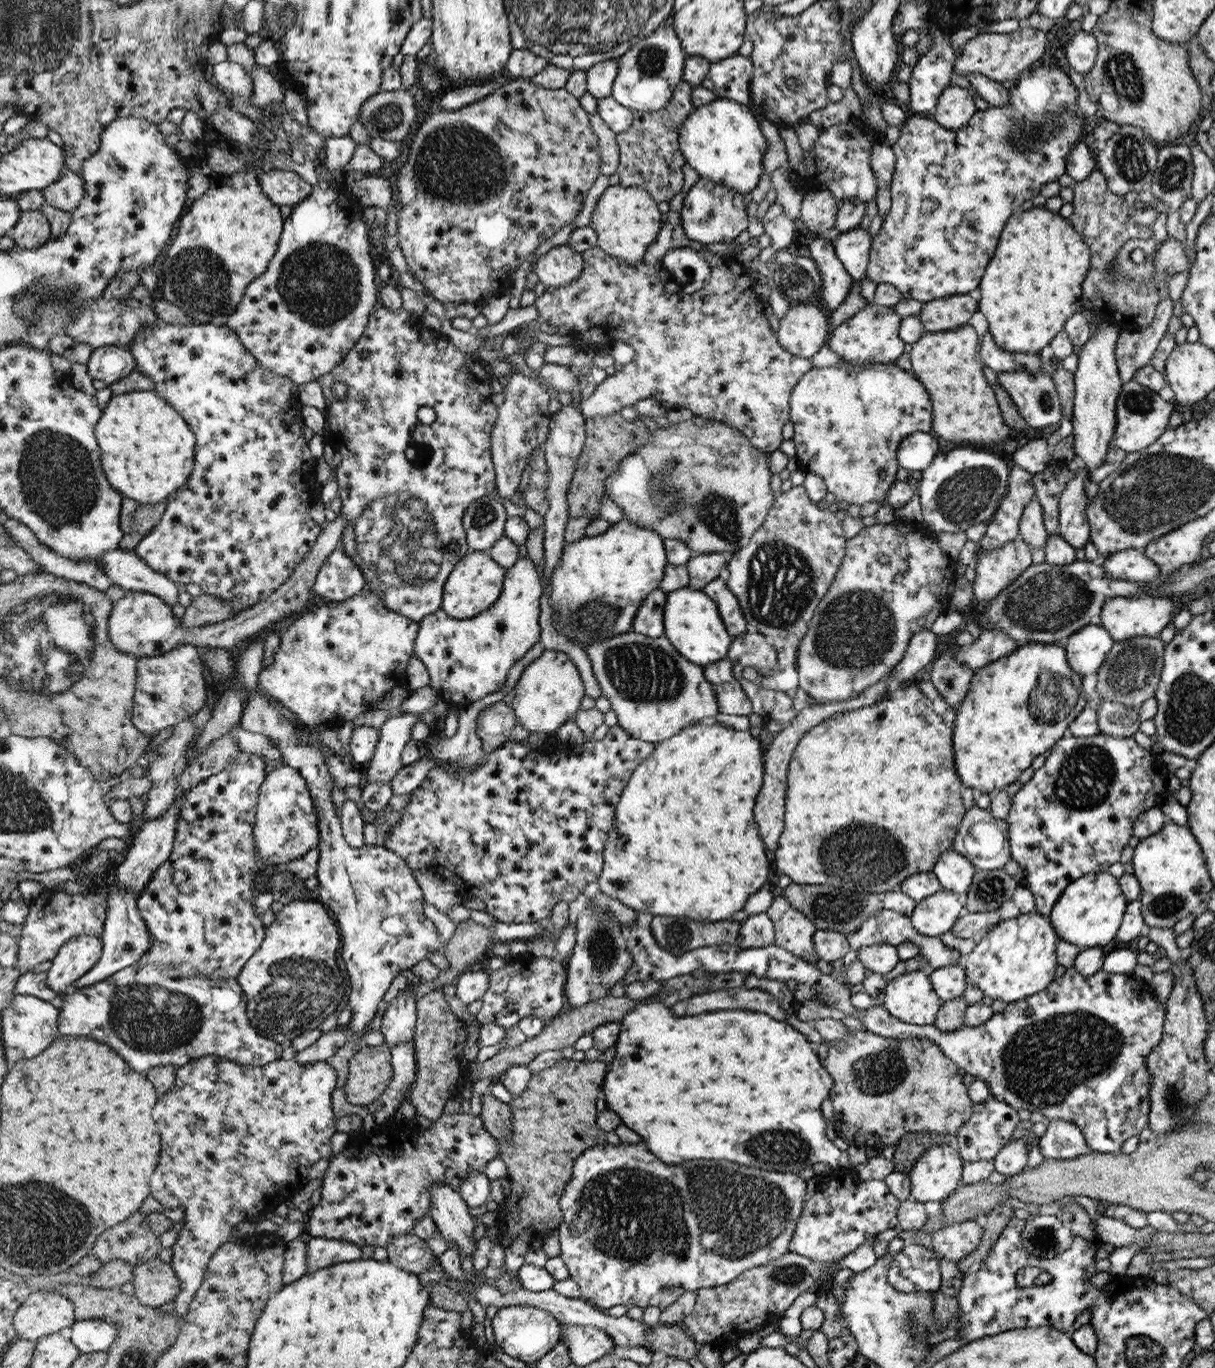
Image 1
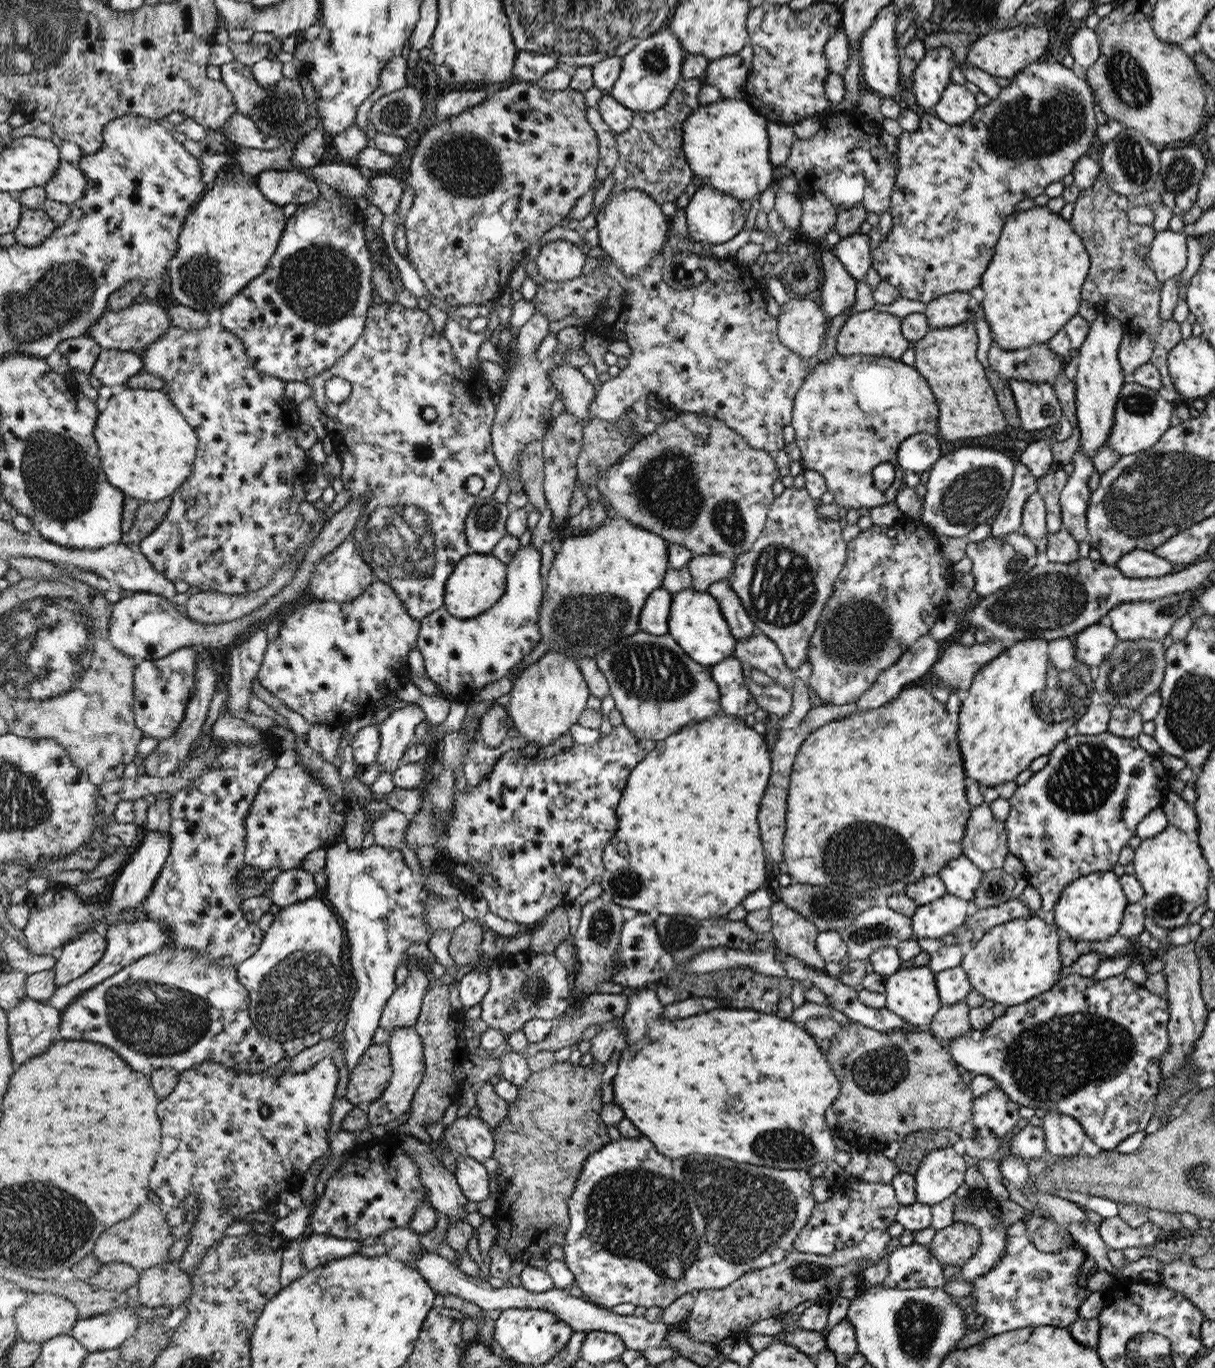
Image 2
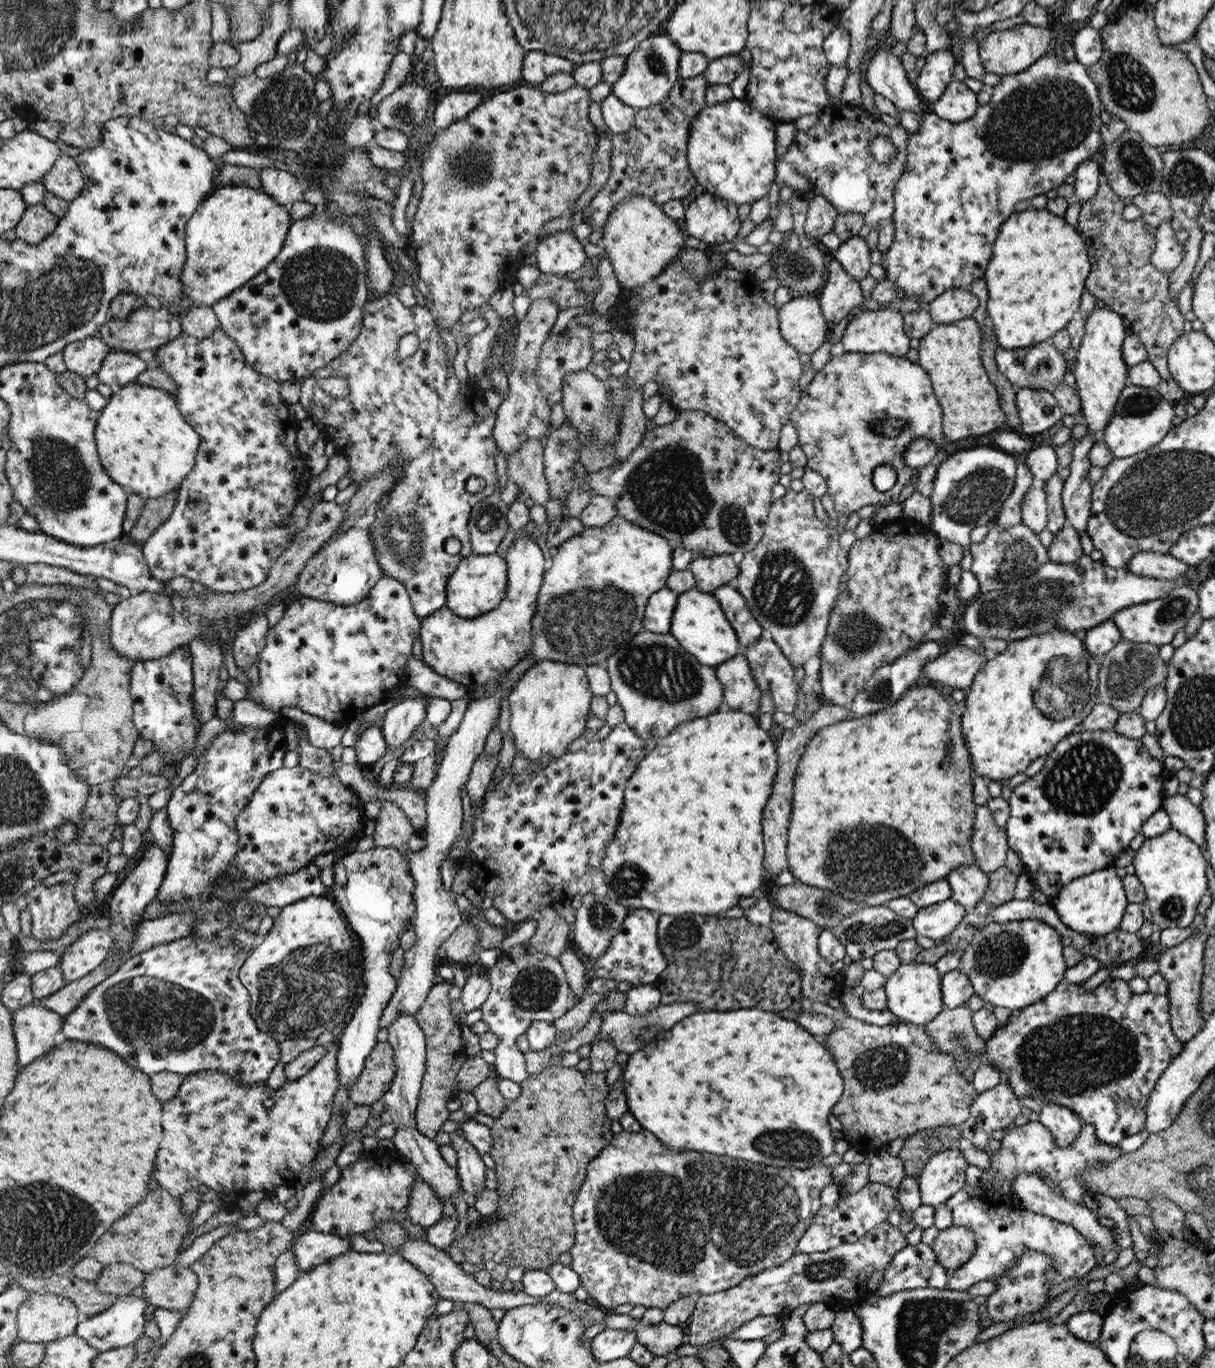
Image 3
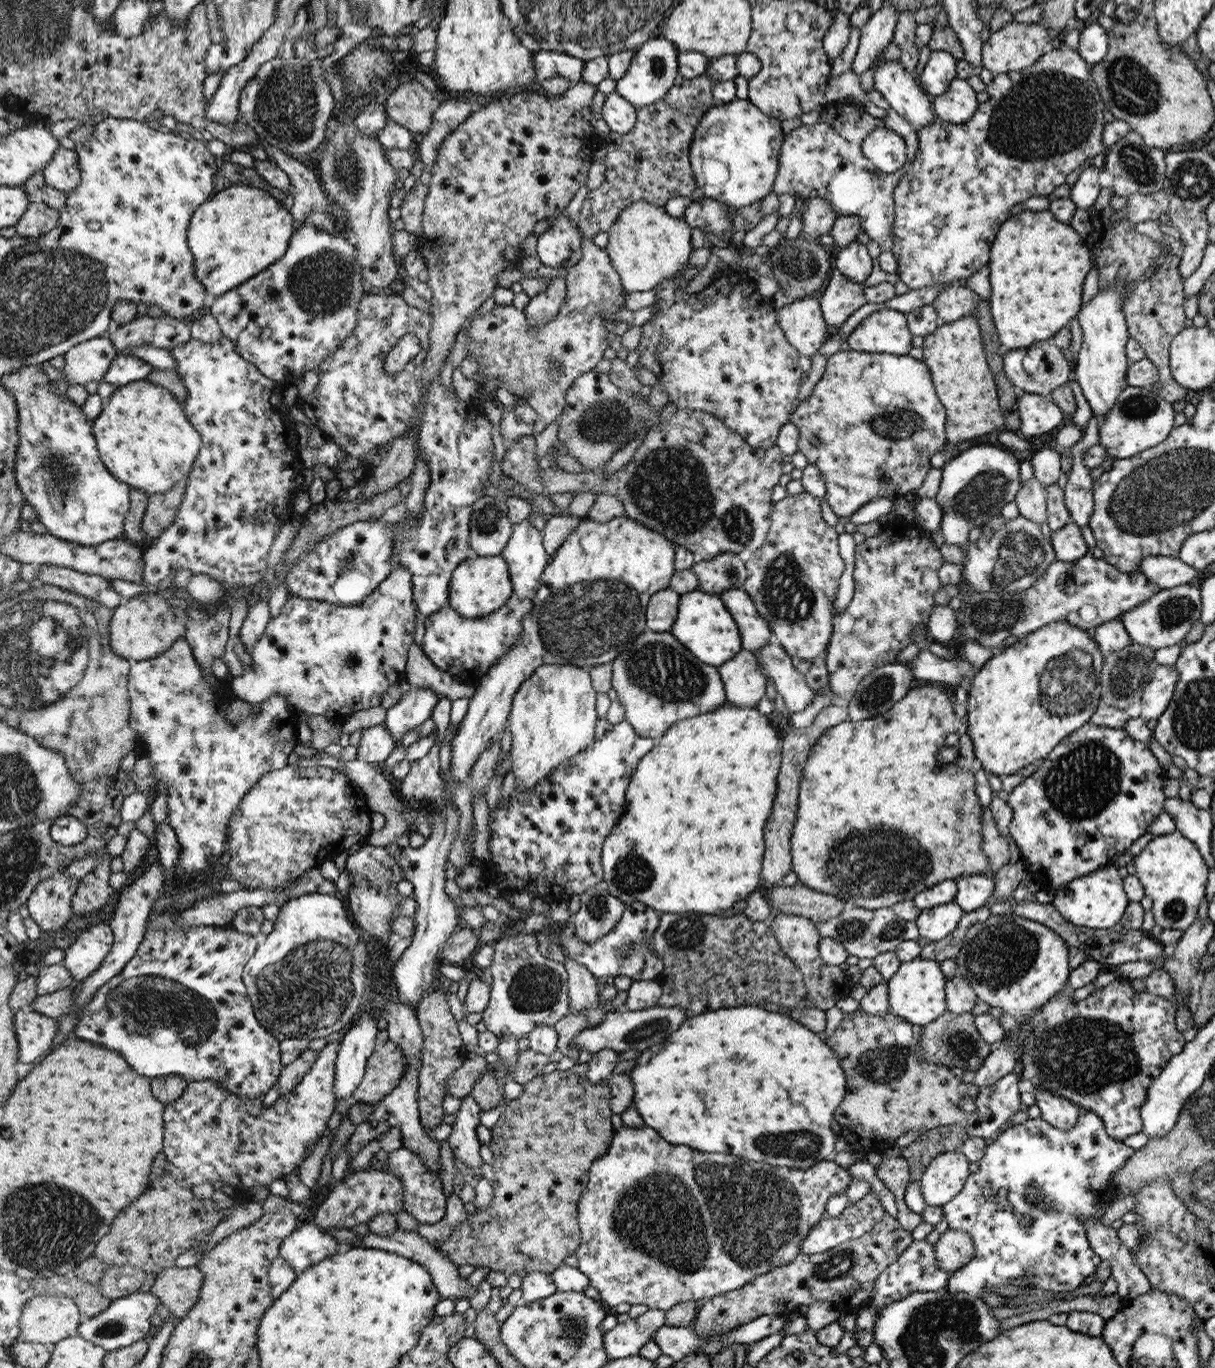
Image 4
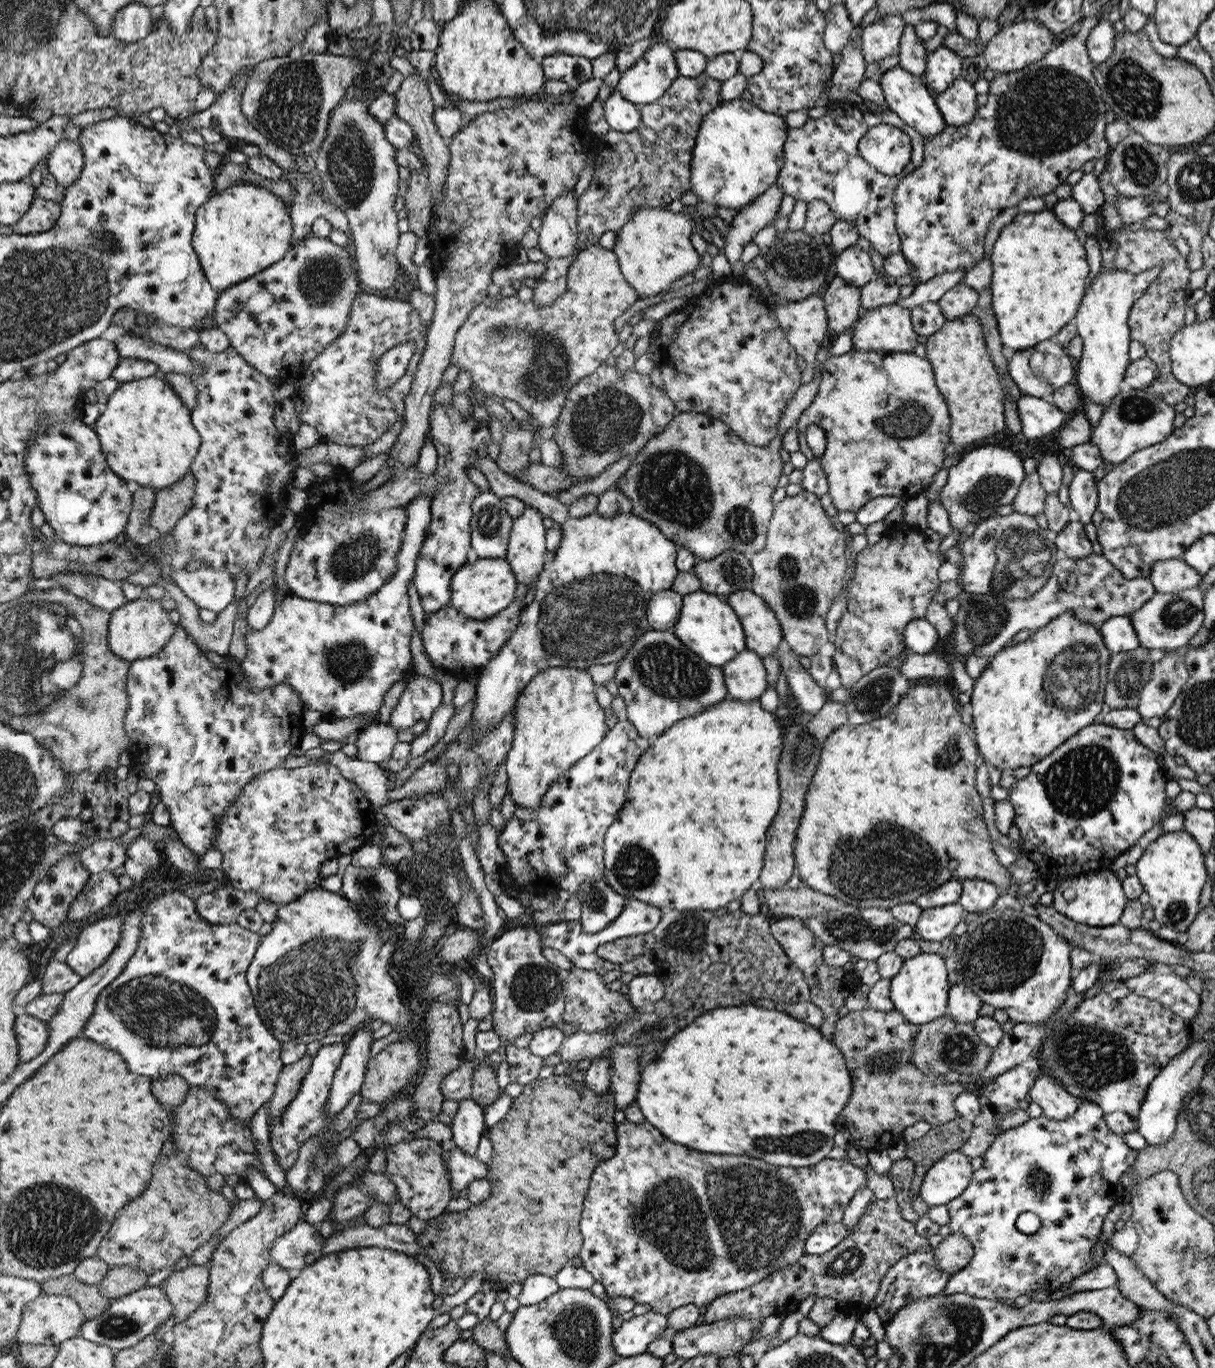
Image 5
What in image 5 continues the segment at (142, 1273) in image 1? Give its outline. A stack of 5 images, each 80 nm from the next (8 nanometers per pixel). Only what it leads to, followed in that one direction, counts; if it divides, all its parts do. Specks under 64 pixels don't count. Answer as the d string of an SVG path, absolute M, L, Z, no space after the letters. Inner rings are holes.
M189 1265L172 1271L161 1288L174 1305L174 1320L183 1323L208 1300L210 1271L205 1265Z

